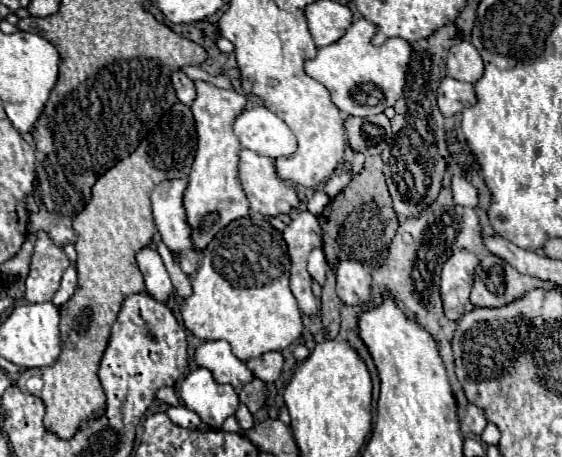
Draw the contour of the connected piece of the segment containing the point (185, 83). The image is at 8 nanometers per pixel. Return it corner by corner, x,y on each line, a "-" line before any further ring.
174,70
172,74
172,84
176,88
176,94
178,94
178,100
186,106
192,104
192,100
196,98
196,86
194,86
194,80
190,80
182,70

